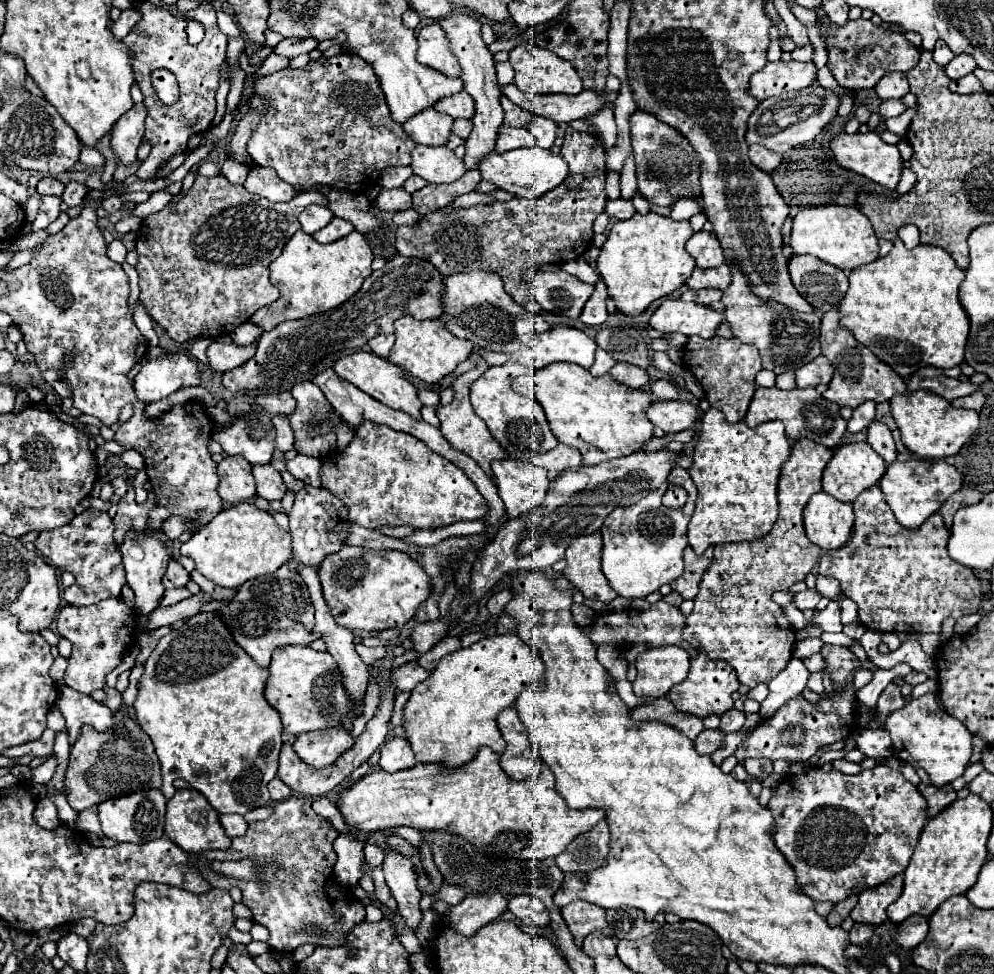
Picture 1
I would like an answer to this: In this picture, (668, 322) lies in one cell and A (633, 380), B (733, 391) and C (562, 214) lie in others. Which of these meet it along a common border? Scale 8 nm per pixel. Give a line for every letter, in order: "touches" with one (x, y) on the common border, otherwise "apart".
A: apart
B: touches (702, 337)
C: apart

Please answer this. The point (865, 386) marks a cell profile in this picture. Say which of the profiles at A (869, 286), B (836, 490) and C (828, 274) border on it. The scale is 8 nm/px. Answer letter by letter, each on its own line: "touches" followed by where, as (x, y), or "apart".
A: touches (868, 347)
B: apart
C: touches (831, 308)

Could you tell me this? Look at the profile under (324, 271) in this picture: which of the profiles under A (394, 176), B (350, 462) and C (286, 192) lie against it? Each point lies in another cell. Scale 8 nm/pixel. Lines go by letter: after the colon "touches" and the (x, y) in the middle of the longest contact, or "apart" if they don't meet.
A: apart
B: apart
C: apart

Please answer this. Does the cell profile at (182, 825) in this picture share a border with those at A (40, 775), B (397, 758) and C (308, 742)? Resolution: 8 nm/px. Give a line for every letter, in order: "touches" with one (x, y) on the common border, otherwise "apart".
A: apart
B: apart
C: apart

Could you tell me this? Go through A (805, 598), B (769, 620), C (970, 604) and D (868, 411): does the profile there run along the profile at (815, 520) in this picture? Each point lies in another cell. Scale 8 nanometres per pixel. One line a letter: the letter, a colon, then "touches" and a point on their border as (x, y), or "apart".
A: apart
B: touches (803, 523)
C: touches (850, 532)
D: apart

